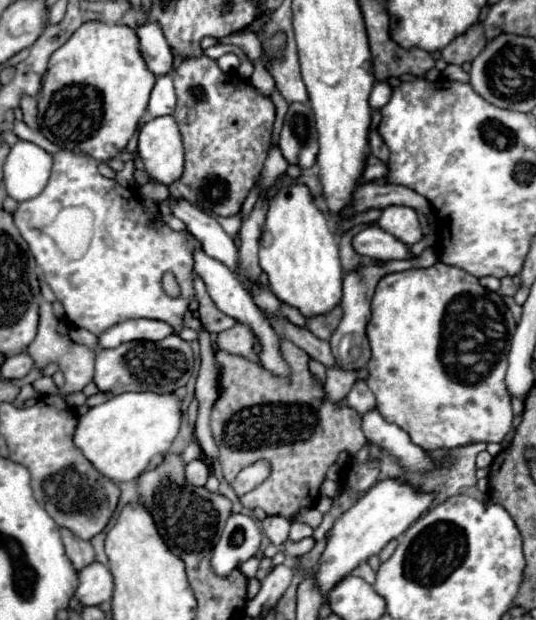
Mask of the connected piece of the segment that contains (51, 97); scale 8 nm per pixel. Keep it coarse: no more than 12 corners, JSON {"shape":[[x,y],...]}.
{"shape":[[87,21],[49,59],[39,131],[119,157],[155,75],[131,27]]}

